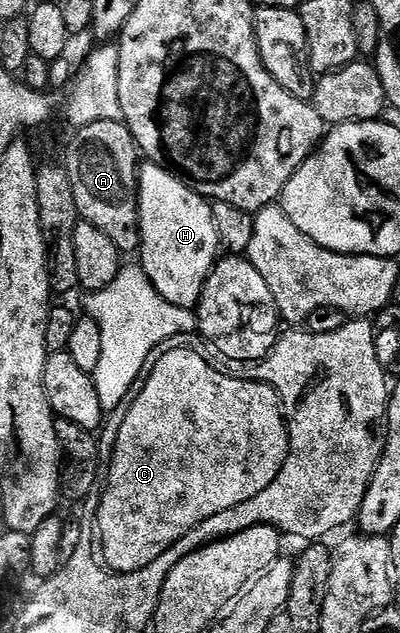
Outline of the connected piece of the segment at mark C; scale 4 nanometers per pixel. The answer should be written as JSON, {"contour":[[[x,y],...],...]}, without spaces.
{"contour":[[[177,347],[171,351],[163,350],[153,360],[144,382],[137,388],[133,398],[129,400],[129,403],[131,401],[130,408],[128,408],[129,403],[125,408],[126,416],[123,417],[122,424],[118,427],[118,436],[114,439],[114,456],[110,459],[110,476],[107,479],[105,476],[104,479],[106,492],[102,495],[102,504],[98,507],[98,517],[96,517],[106,566],[119,575],[139,571],[152,565],[152,561],[156,561],[156,557],[160,557],[172,545],[176,545],[176,541],[180,541],[180,537],[184,537],[189,531],[196,529],[196,525],[208,521],[208,517],[216,517],[216,513],[224,513],[224,509],[232,509],[232,505],[244,505],[244,501],[252,501],[252,497],[256,497],[256,493],[264,493],[264,489],[268,489],[268,485],[272,485],[276,481],[286,460],[290,443],[286,433],[282,401],[277,393],[265,381],[255,381],[253,378],[251,378],[252,380],[237,379],[234,375],[225,375],[224,372],[217,371],[202,354],[201,350],[190,351],[186,347]]]}

